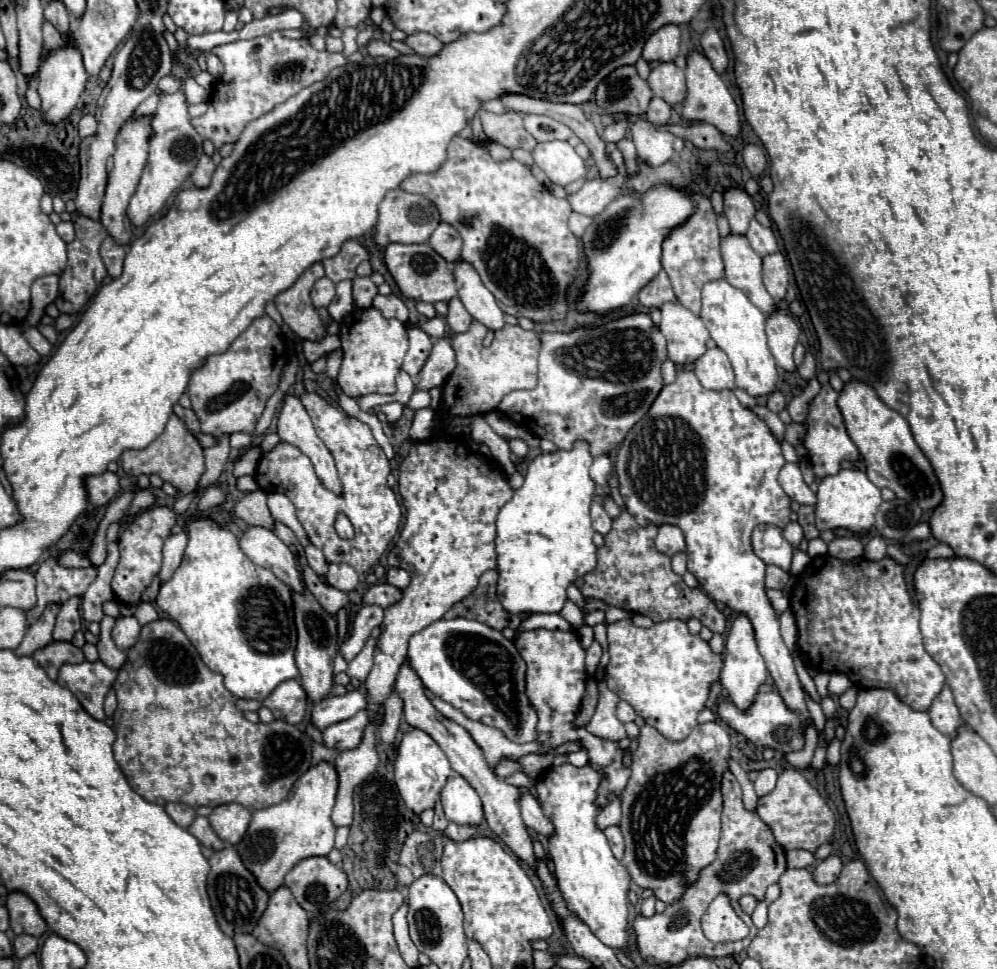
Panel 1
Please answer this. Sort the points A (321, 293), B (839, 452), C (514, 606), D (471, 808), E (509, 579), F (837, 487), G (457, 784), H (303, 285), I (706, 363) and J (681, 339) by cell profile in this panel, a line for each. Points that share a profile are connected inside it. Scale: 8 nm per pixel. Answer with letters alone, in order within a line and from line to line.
A
B
C E
D G
F
H
I
J

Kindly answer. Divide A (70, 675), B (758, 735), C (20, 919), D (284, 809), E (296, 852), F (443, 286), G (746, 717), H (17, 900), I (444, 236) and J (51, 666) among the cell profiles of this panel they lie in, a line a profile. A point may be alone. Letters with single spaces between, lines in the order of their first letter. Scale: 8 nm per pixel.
A
B G
C H
D E
F
I
J

